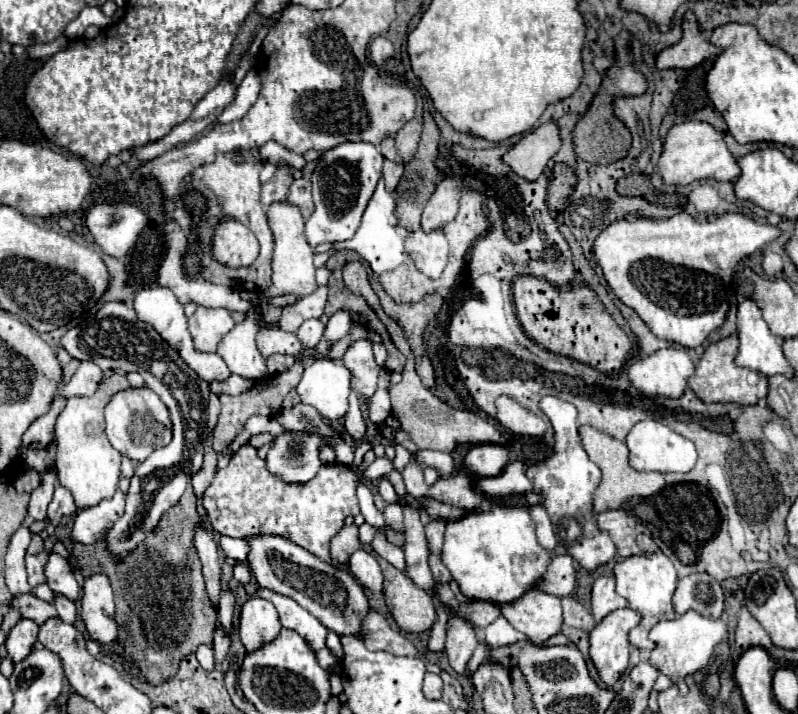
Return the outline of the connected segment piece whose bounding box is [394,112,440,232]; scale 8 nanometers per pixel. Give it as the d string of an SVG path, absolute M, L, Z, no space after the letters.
M426 112L424 114L424 130L422 130L422 138L418 144L418 150L414 154L414 158L410 162L404 164L404 174L394 190L394 200L396 200L396 210L398 210L398 226L408 230L408 232L416 232L420 228L420 216L422 216L422 208L428 202L428 198L434 192L436 180L438 180L438 170L434 166L434 160L438 156L438 126L434 122L434 118Z

